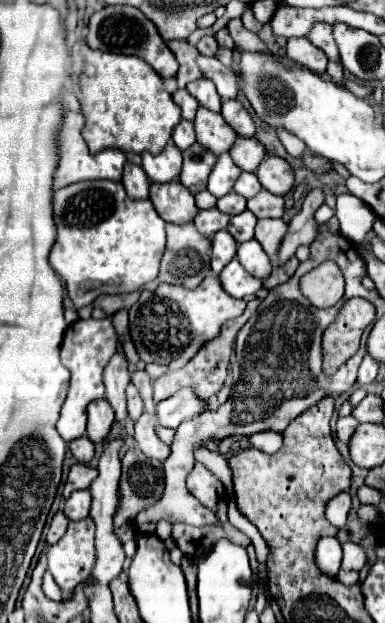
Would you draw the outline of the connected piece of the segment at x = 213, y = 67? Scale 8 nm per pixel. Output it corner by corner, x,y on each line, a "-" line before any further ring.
206,56
198,58
198,66
202,68
204,76
216,84
218,94
222,98
236,98
238,96
240,84
238,84
238,76
232,68
226,68
220,60
206,58

